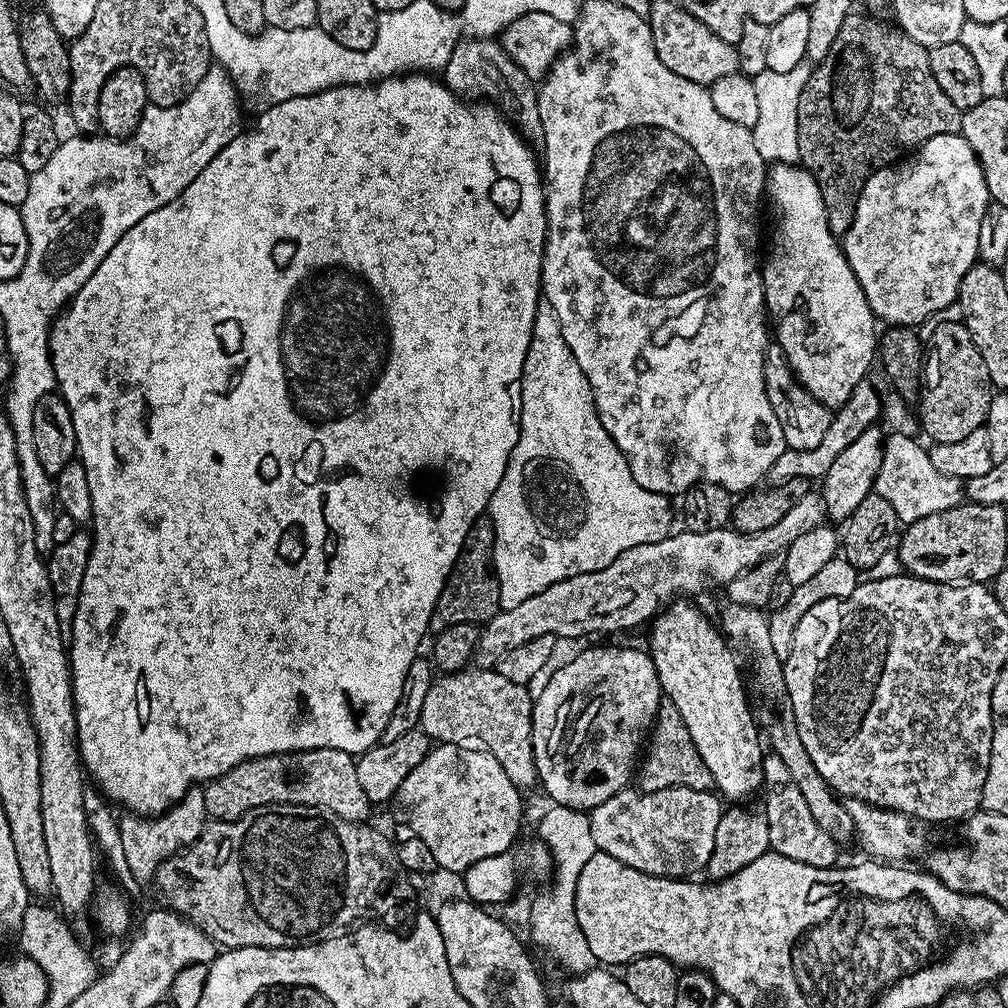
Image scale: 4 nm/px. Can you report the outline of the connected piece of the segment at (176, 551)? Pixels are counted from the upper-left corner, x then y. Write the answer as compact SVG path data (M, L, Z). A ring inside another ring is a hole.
M401 74L401 75L398 75L398 76L389 76L389 77L387 77L387 78L385 78L385 79L382 79L382 80L377 80L377 81L376 81L376 83L375 83L375 84L366 84L366 85L363 85L363 86L357 86L357 85L354 85L354 84L343 84L343 85L342 85L342 87L341 87L341 88L327 88L327 90L325 90L325 92L318 92L318 93L316 93L316 95L315 95L315 96L299 96L299 97L298 97L298 98L290 98L290 99L289 99L289 100L287 100L287 101L286 101L286 102L278 102L278 103L277 103L277 104L272 104L272 105L271 105L271 107L269 107L269 108L265 108L265 109L263 109L263 111L261 111L261 112L260 112L260 113L259 113L259 115L257 115L257 116L256 116L256 117L255 117L255 120L256 120L256 125L254 125L254 126L253 126L253 128L248 128L248 127L245 127L245 128L244 128L244 129L243 129L243 131L241 131L241 132L240 132L240 133L239 133L239 134L238 134L238 135L236 135L236 137L234 137L234 138L233 138L233 140L232 140L232 141L230 141L230 142L229 142L229 144L228 144L228 146L227 146L227 147L226 147L226 148L224 148L224 149L223 149L223 150L221 150L221 152L219 152L219 154L218 154L218 155L217 155L217 156L215 156L215 157L214 157L214 159L212 159L212 162L211 162L211 163L210 163L210 164L207 164L207 166L205 166L205 167L204 167L204 168L203 168L203 169L202 169L202 171L201 171L201 172L200 172L200 173L199 173L199 174L198 174L198 178L194 178L194 182L190 182L190 186L186 186L186 190L182 190L182 194L178 194L178 198L174 198L174 199L173 199L173 200L171 200L171 202L169 202L169 204L167 204L167 205L166 205L166 206L162 206L162 207L161 207L161 208L159 208L159 209L158 209L158 210L154 210L154 211L153 211L153 212L151 212L151 213L150 213L150 214L146 214L146 218L144 218L144 219L143 219L143 220L142 220L142 222L138 222L138 223L137 223L137 224L135 224L135 225L134 225L134 226L130 226L130 230L126 230L126 234L122 234L122 238L118 238L118 242L117 242L117 243L116 243L116 245L115 245L115 246L114 246L114 250L110 250L110 254L106 254L106 258L102 258L102 262L101 262L101 263L100 263L100 265L99 265L99 266L98 266L98 270L94 270L94 274L90 274L90 278L89 278L89 279L88 279L88 281L87 281L87 282L85 282L85 284L84 284L84 285L82 285L82 286L81 286L81 288L80 288L80 289L79 289L79 290L78 290L78 294L77 294L77 295L76 295L76 296L74 296L74 297L72 297L72 299L71 299L71 300L69 300L69 301L68 301L68 307L67 307L67 308L65 308L65 309L63 309L63 311L61 311L61 313L60 313L60 315L59 315L59 316L57 316L57 317L56 317L56 319L55 319L55 321L54 321L54 323L53 323L53 326L52 326L52 330L51 330L51 332L49 332L49 333L48 333L48 349L49 349L49 350L50 350L50 354L51 354L51 355L52 355L52 364L53 364L53 370L54 370L54 374L55 374L55 375L56 375L56 388L57 388L57 389L58 389L58 392L59 392L59 395L61 395L61 396L63 396L63 398L64 398L64 401L65 401L65 402L66 402L66 406L67 406L67 407L68 407L68 409L69 409L69 410L70 410L70 418L71 418L71 419L72 419L72 421L73 421L73 422L74 422L74 434L75 434L75 435L76 435L76 450L77 450L77 453L78 453L78 458L79 458L79 460L81 460L81 461L82 461L82 463L83 463L83 464L84 464L84 469L85 469L85 470L86 470L86 482L90 482L90 498L91 498L91 499L92 499L92 522L91 522L91 525L90 525L90 533L91 533L91 538L92 538L92 549L91 549L91 550L90 550L90 556L89 556L89 562L88 562L88 563L87 563L87 565L86 565L86 574L85 574L85 577L84 577L84 579L83 579L83 580L82 580L82 586L81 586L81 593L80 593L80 594L78 594L78 602L77 602L77 612L76 612L76 613L75 613L75 614L74 614L74 620L73 620L73 628L72 628L72 634L73 634L73 637L72 637L72 642L71 642L71 645L70 645L70 652L71 652L71 655L72 655L72 656L73 656L73 657L74 657L74 679L73 679L73 682L72 682L72 701L73 701L73 702L74 702L74 703L76 703L76 745L78 745L78 746L79 746L79 747L80 747L80 762L81 762L81 765L82 765L82 767L83 767L83 769L84 769L84 771L85 771L85 773L87 773L87 775L88 775L88 776L89 776L89 777L91 777L91 779L92 779L92 776L93 776L93 778L94 778L94 779L96 779L96 781L94 781L94 784L95 784L95 787L96 787L96 788L98 788L98 789L99 789L99 790L100 790L100 792L102 792L102 793L103 793L103 794L104 794L104 796L106 796L106 797L107 797L107 799L108 799L108 800L109 800L109 801L112 801L112 802L115 802L115 801L114 801L114 800L117 800L117 802L118 802L118 803L120 803L120 804L121 804L121 806L122 806L122 807L124 807L124 810L127 810L127 811L128 811L128 812L129 812L129 813L132 813L132 814L159 814L159 813L161 813L161 812L166 812L166 811L168 811L168 809L169 809L169 808L171 808L171 807L172 807L172 805L174 805L174 804L176 804L176 803L178 803L178 802L179 802L179 800L181 800L181 799L182 799L182 797L184 797L184 795L185 795L185 794L187 794L187 792L189 792L189 790L191 790L191 788L195 788L195 787L197 787L197 786L203 786L203 785L205 785L205 784L207 784L207 783L208 783L208 781L210 781L210 780L217 780L217 778L219 778L219 777L220 777L220 776L221 776L221 775L222 775L222 774L226 774L226 773L227 773L227 772L229 772L229 771L230 771L230 770L234 770L234 766L238 766L238 765L239 765L239 764L241 764L241 763L242 763L242 762L246 762L246 761L247 761L247 760L253 760L253 759L254 759L254 758L258 758L258 757L259 757L259 756L273 756L273 754L275 754L275 752L305 752L305 751L306 751L306 750L314 750L314 749L315 749L315 748L329 748L329 749L330 749L330 750L342 750L342 751L343 751L343 752L351 752L351 753L353 753L353 754L354 754L354 753L358 753L358 754L359 754L359 753L361 753L361 752L367 752L367 751L368 751L368 749L369 749L369 748L372 748L372 747L373 747L373 746L374 746L374 745L375 745L375 744L378 744L378 743L381 743L381 740L382 740L382 737L383 737L383 734L384 734L384 731L385 731L385 730L386 730L386 722L390 722L390 714L394 714L394 706L398 706L398 698L402 698L402 686L403 686L403 685L404 685L404 683L405 683L405 682L406 682L406 670L410 670L410 662L414 662L414 661L415 661L415 660L417 660L417 659L418 659L418 653L419 653L419 652L416 652L416 651L418 651L418 650L419 650L419 648L420 648L420 643L422 643L422 642L423 642L423 640L424 640L424 635L426 635L426 634L427 634L427 635L429 635L429 632L430 632L430 625L431 625L431 622L432 622L432 611L433 611L433 610L434 610L434 606L435 606L435 605L436 605L436 603L437 603L437 602L438 602L438 598L439 598L439 597L440 597L440 595L441 595L441 594L442 594L442 590L443 590L443 589L444 589L444 587L445 587L445 586L446 586L446 582L447 582L447 581L448 581L448 576L449 576L449 575L450 575L450 573L452 573L452 567L453 567L453 566L454 566L454 562L455 562L455 561L456 561L456 559L457 559L457 558L458 558L458 554L459 554L459 553L460 553L460 551L461 551L461 550L462 550L462 542L463 542L463 541L464 541L464 539L465 539L465 538L466 538L466 534L467 534L467 533L468 533L468 531L469 531L469 530L470 530L470 526L474 526L474 522L475 522L475 521L476 521L476 519L478 519L478 518L479 518L479 516L483 516L483 515L485 515L485 513L487 513L487 510L488 510L488 504L489 504L489 502L491 502L491 500L492 500L492 495L493 495L493 494L494 494L494 490L498 490L498 482L502 482L502 474L506 474L506 466L507 466L507 465L508 465L508 463L509 463L509 462L510 462L510 454L511 454L511 453L512 453L512 451L513 451L513 450L514 450L514 446L515 446L515 445L516 445L516 443L517 443L517 442L518 442L518 434L519 434L519 433L520 433L520 411L521 411L521 410L522 410L522 382L521 382L521 381L520 381L520 379L521 379L521 378L522 378L522 374L523 374L523 373L524 373L524 363L525 363L525 362L526 362L526 352L527 352L527 351L528 351L528 350L530 350L530 338L531 338L531 337L532 337L532 331L533 331L533 330L534 330L534 318L535 318L535 317L536 317L536 311L537 311L537 310L538 310L538 306L539 306L539 305L540 305L540 303L541 303L541 302L542 302L542 289L541 289L541 286L540 286L540 267L541 267L541 266L542 266L542 262L543 262L543 261L544 261L544 243L545 243L545 242L546 242L546 238L547 238L547 237L548 237L548 206L547 206L547 203L546 203L546 184L545 184L545 181L544 181L544 180L543 180L543 179L542 179L542 172L541 172L541 169L540 169L540 168L539 168L539 167L538 167L538 156L537 156L537 153L536 153L536 152L535 152L535 151L533 151L533 149L532 149L532 148L531 148L531 147L530 147L530 145L529 145L529 143L528 143L528 141L527 141L527 140L525 140L525 139L524 139L524 137L523 137L523 136L521 136L521 135L520 135L520 133L519 133L519 131L518 131L518 129L517 129L517 127L516 127L516 125L515 125L515 124L513 124L513 123L512 123L512 121L511 121L511 120L509 120L509 119L508 119L508 117L507 117L507 116L505 116L505 115L504 115L504 113L503 113L503 112L501 112L501 111L500 111L500 109L499 109L499 108L497 108L497 107L496 107L496 105L495 105L495 104L493 104L493 103L491 103L491 102L465 102L465 101L464 101L464 100L463 100L463 99L461 99L461 97L459 97L459 96L455 96L455 94L453 94L453 93L452 93L452 91L451 91L451 90L449 90L449 88L448 88L448 85L447 85L447 84L445 84L445 83L444 83L444 81L443 81L443 79L440 79L440 78L437 78L437 77L436 77L436 76L435 76L435 75L432 75L432 74Z

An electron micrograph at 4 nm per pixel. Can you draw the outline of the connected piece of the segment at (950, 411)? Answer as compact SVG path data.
M959 319L944 320L932 332L932 337L926 340L926 355L924 358L924 375L920 399L918 401L918 421L923 435L929 436L929 441L959 442L966 434L974 434L974 430L985 427L990 410L990 402L994 389L990 382L990 370L986 370L986 362L982 362L982 354L978 346L974 346L974 338L970 338L970 330Z

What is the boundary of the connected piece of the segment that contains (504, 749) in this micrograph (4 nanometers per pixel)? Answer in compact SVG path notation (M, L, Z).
M475 666L465 667L458 672L449 672L440 674L433 679L430 691L426 694L426 703L422 705L422 714L420 715L419 727L423 728L424 733L428 735L429 741L439 742L442 744L464 744L465 742L479 742L487 751L494 754L494 758L498 758L498 762L502 766L502 770L506 770L506 778L510 778L510 782L514 782L514 786L521 790L527 788L536 788L538 777L536 775L536 746L534 743L534 725L532 722L532 706L534 703L533 693L528 693L529 689L518 682L510 682L510 678L502 678L502 674L491 668L477 668Z

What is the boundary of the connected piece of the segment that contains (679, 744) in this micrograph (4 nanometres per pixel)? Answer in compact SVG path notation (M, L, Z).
M667 698L661 699L660 709L656 711L656 723L638 764L638 780L639 776L638 788L641 793L666 790L668 787L692 787L700 791L709 791L713 787L710 770L698 754L694 738L690 738L690 730L686 730L682 714L678 714L678 706Z

